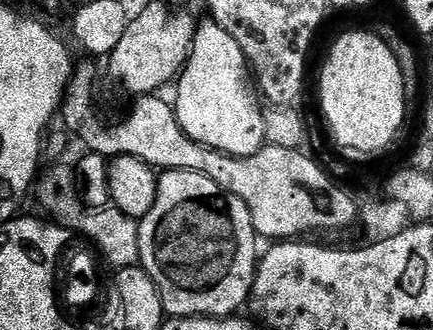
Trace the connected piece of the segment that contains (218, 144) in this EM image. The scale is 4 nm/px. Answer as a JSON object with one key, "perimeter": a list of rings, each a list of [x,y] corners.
{"perimeter":[[[210,20],[204,22],[204,26],[202,23],[195,31],[191,56],[187,59],[187,65],[183,67],[183,73],[177,79],[179,91],[176,92],[175,98],[173,97],[175,115],[185,133],[195,142],[209,147],[210,150],[232,154],[234,158],[253,156],[253,152],[257,152],[265,145],[267,129],[263,123],[264,107],[259,106],[260,99],[249,81],[249,67],[245,60],[245,52],[241,52],[237,40],[233,40],[233,36],[225,32],[225,28]]]}

